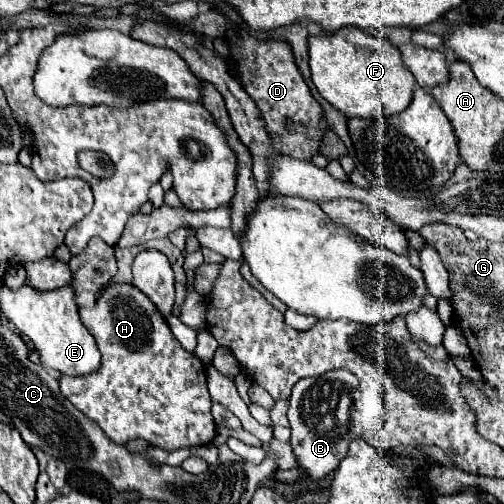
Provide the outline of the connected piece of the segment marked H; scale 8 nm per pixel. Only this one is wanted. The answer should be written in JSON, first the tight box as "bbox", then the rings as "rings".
{"bbox":[59,284,217,450],"rings":[[[109,284],[107,290],[101,292],[93,308],[81,308],[81,322],[97,340],[101,350],[101,368],[95,374],[83,376],[63,375],[59,378],[59,388],[65,398],[81,410],[87,418],[95,420],[103,432],[117,444],[125,444],[133,438],[143,438],[153,446],[161,446],[163,450],[179,450],[193,446],[207,446],[217,436],[217,424],[211,414],[213,400],[207,392],[205,366],[183,350],[183,346],[171,334],[163,314],[155,308],[155,304],[135,286],[131,284]]]}

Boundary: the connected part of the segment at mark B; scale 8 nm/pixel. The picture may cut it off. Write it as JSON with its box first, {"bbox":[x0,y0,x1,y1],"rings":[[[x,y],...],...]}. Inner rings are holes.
{"bbox":[287,370,361,480],"rings":[[[329,370],[315,378],[301,378],[293,386],[287,410],[291,446],[299,458],[299,466],[307,470],[309,480],[321,480],[331,474],[345,458],[349,442],[361,436],[361,424],[355,422],[355,402],[359,394],[359,380],[347,370]]]}

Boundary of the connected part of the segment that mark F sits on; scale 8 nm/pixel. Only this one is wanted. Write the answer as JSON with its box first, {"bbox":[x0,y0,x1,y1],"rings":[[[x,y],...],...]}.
{"bbox":[309,26,415,118],"rings":[[[345,26],[337,34],[309,36],[311,80],[319,94],[347,118],[375,118],[403,112],[413,100],[415,78],[403,64],[401,52],[383,36]]]}

